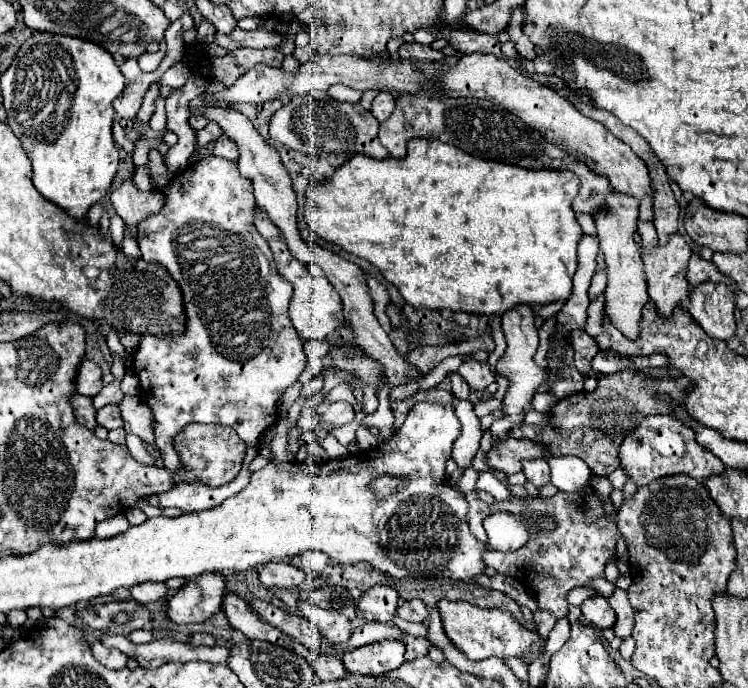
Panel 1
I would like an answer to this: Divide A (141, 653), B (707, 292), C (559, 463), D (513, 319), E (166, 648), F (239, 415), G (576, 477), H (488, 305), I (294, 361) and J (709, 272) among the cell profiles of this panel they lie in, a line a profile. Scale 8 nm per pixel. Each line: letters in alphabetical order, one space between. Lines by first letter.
A E
B
C G
D
F I
H
J

